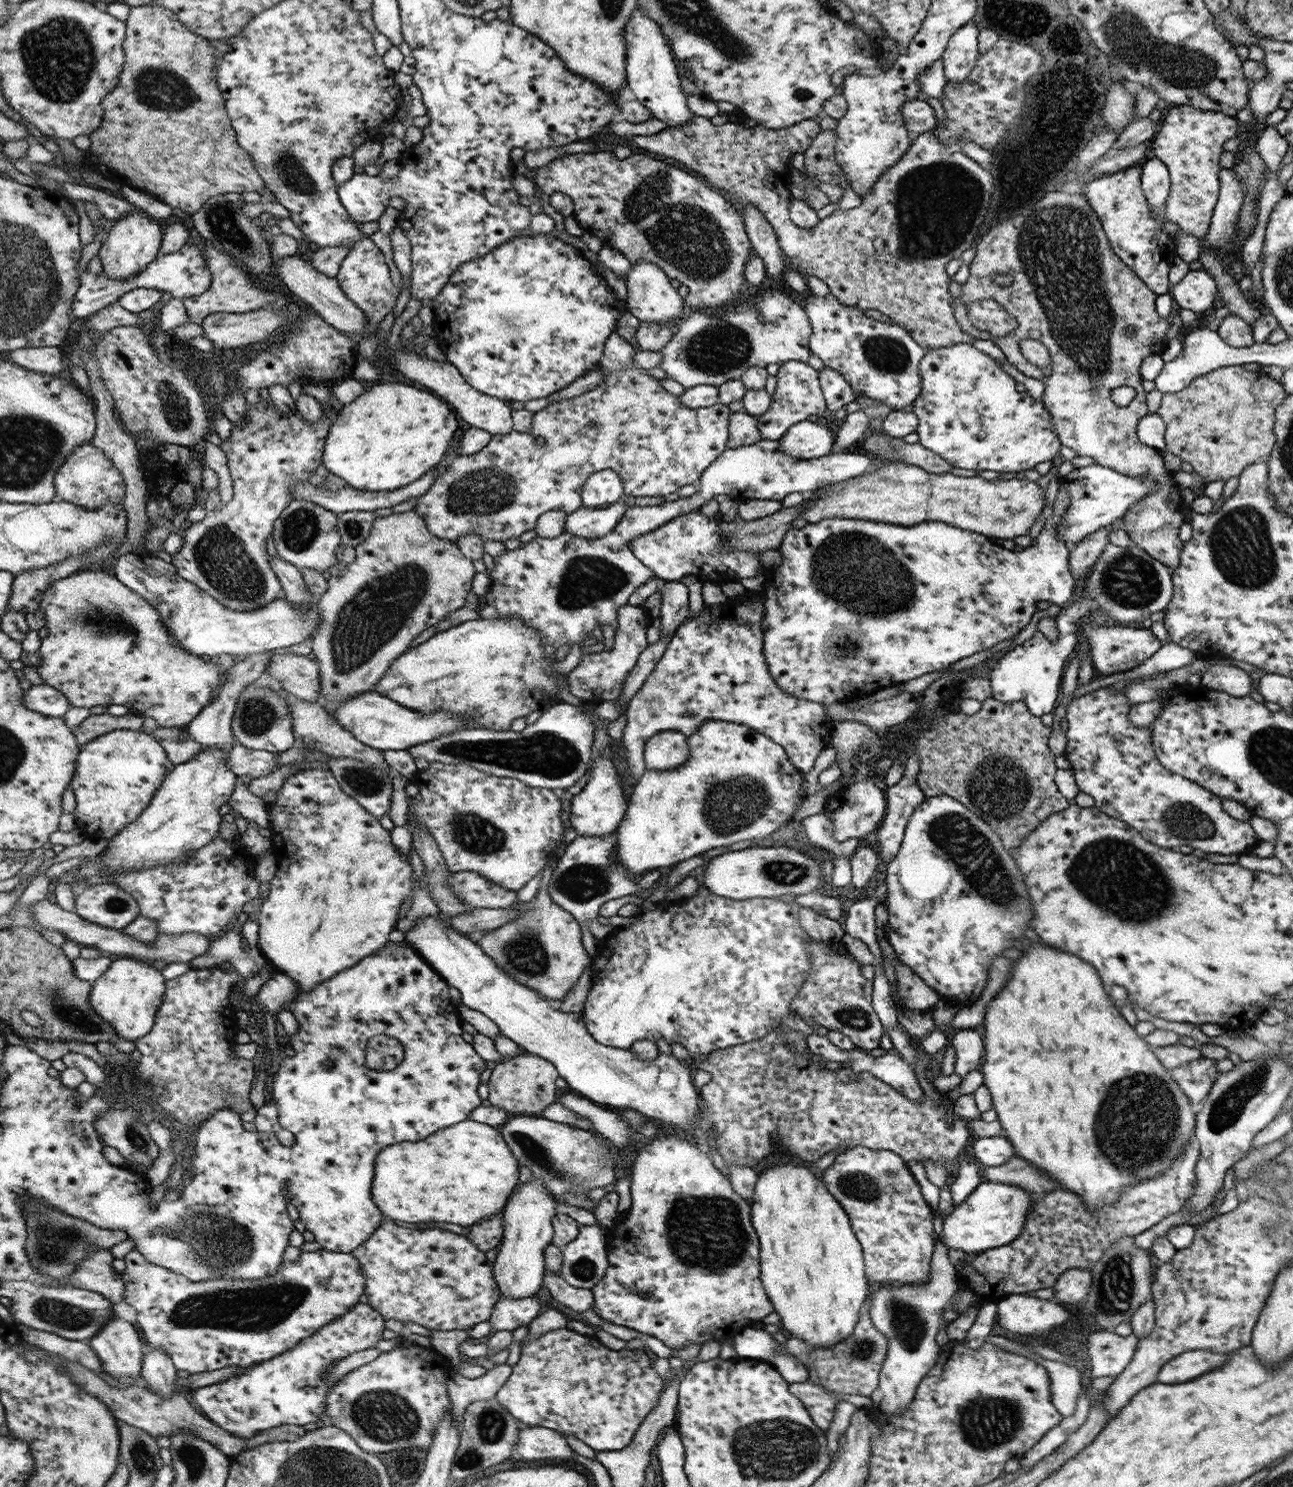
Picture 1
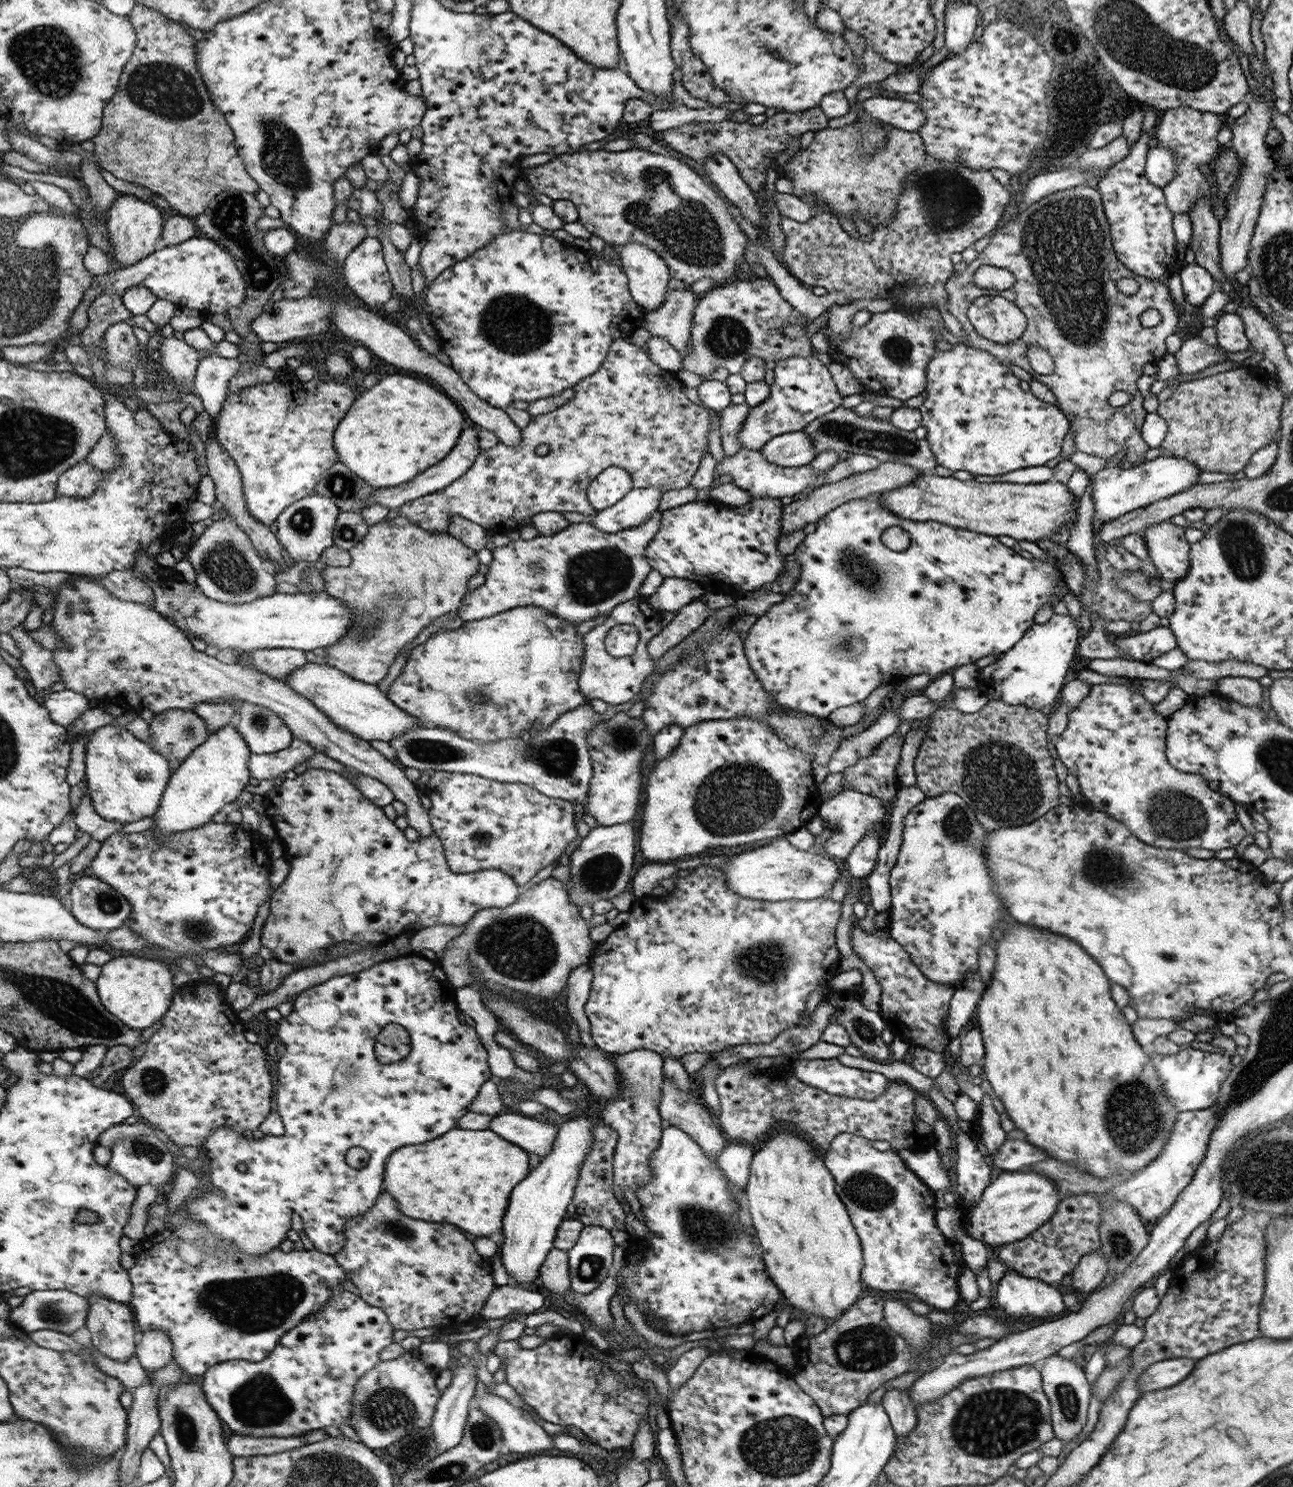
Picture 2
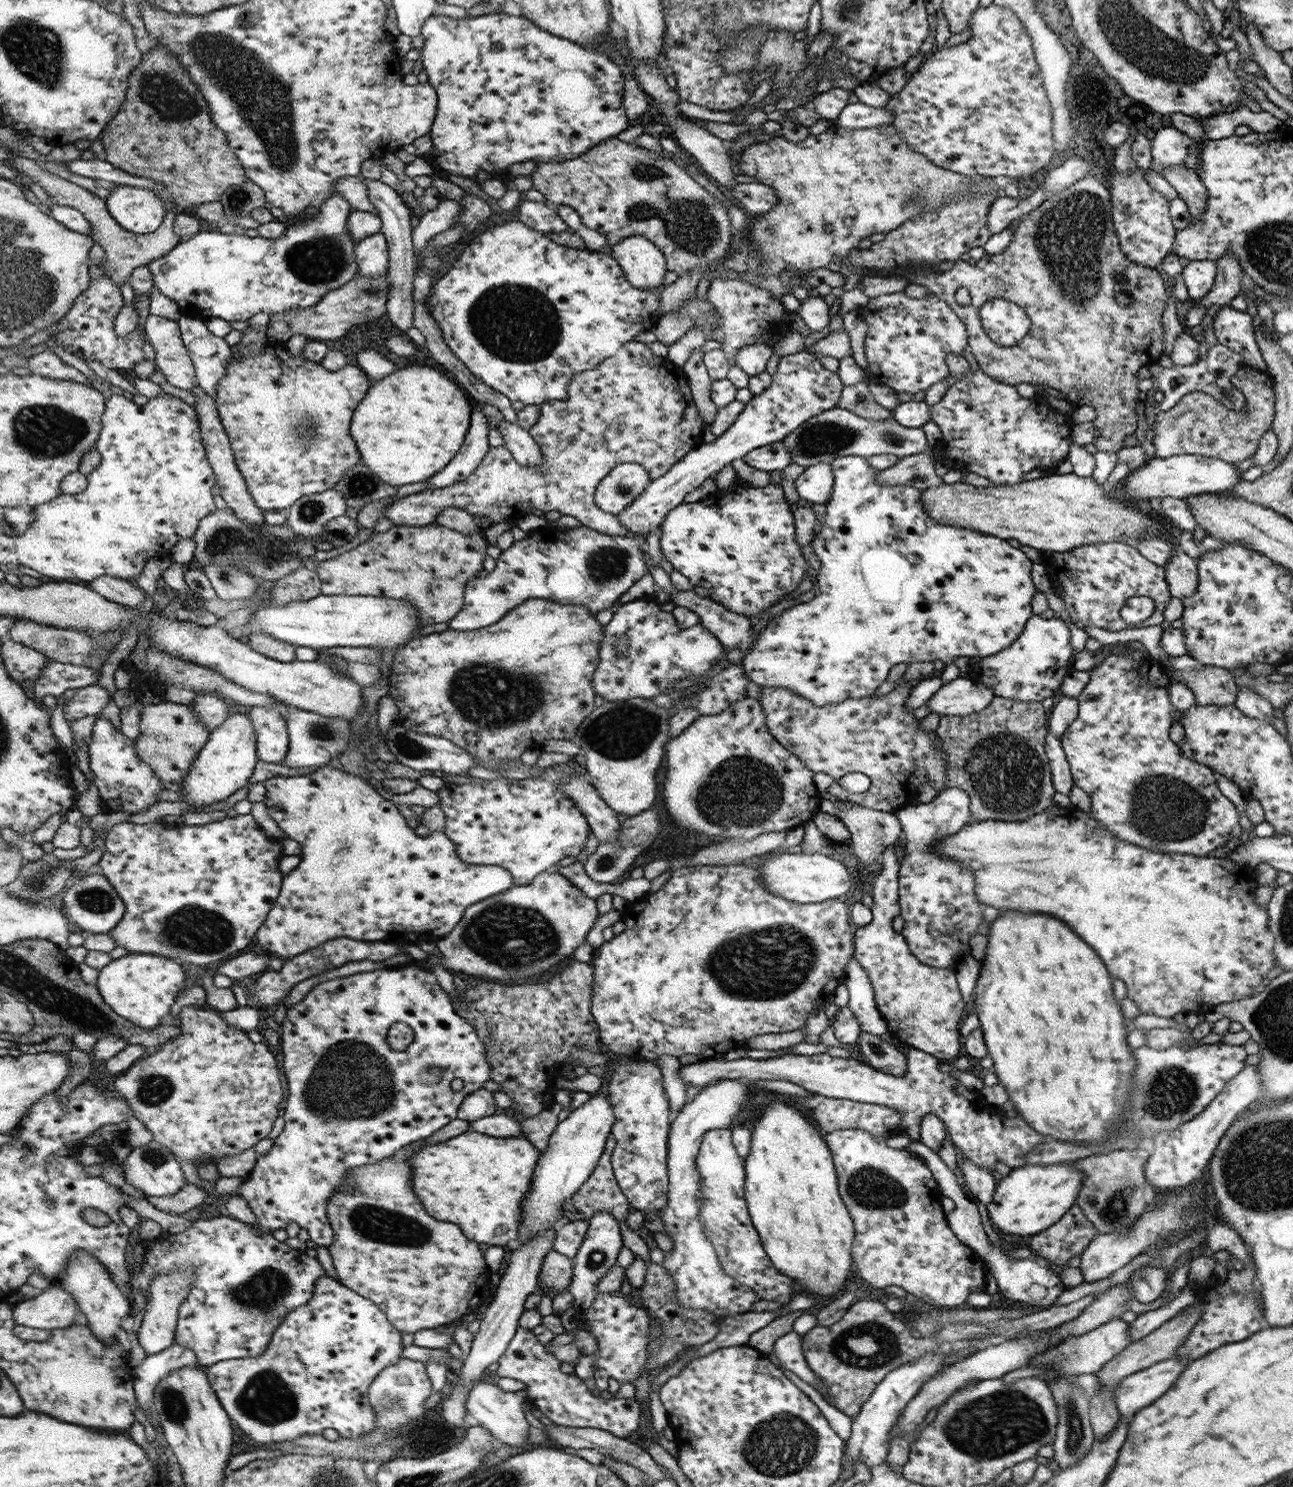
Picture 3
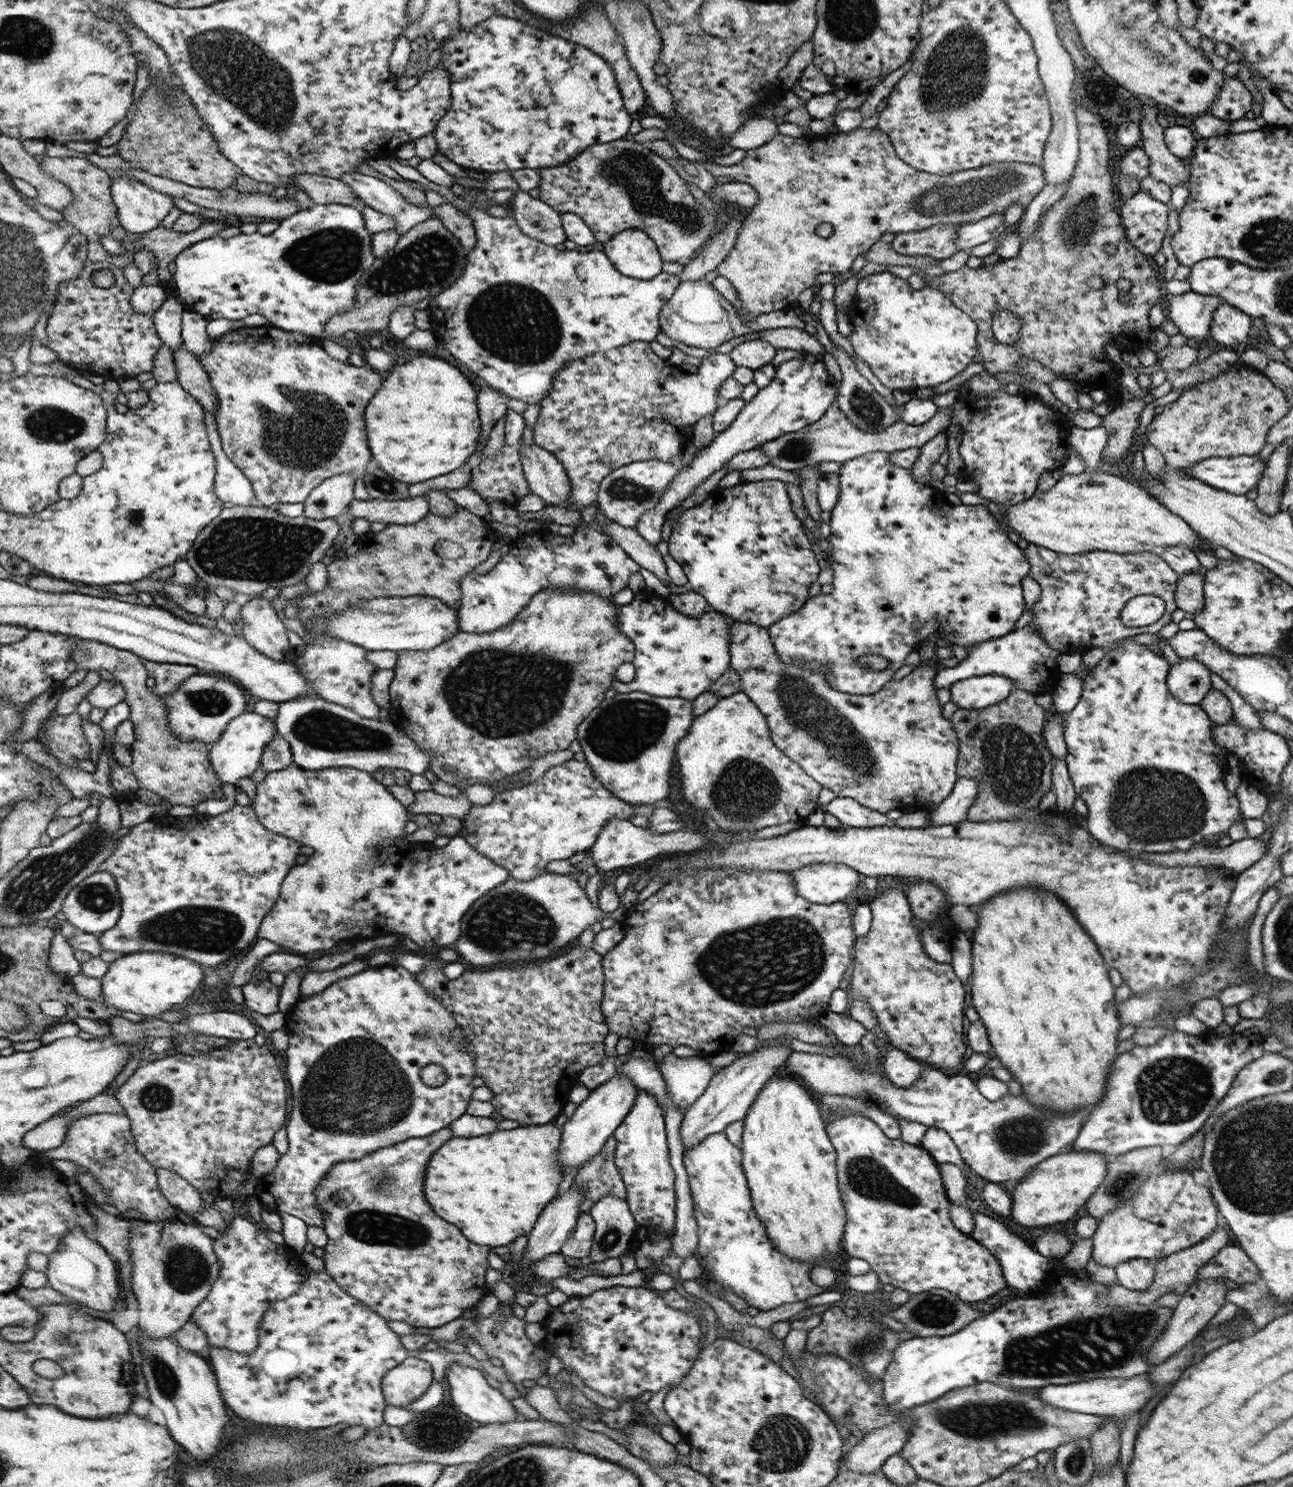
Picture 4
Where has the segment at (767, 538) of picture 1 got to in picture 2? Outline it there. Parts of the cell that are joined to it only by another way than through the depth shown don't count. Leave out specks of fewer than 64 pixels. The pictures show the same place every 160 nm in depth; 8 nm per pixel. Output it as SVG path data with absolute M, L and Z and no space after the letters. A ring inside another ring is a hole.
M902 461L881 462L874 470L850 475L841 481L814 488L812 493L808 494L805 498L799 499L797 502L793 502L782 508L781 536L786 536L792 532L800 531L801 529L803 530L806 525L816 524L820 517L824 517L834 508L846 502L864 498L875 493L884 494L888 490L906 486L914 482L921 473L922 472L917 468Z

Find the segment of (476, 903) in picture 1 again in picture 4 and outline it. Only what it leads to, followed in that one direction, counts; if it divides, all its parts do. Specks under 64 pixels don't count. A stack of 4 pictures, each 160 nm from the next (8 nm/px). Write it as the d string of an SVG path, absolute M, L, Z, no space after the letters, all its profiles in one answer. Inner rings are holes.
M296 763L285 770L268 773L257 784L250 805L260 821L276 834L311 846L316 852L305 865L290 869L281 882L276 904L260 924L260 938L303 955L332 948L345 939L352 942L374 939L388 932L408 936L422 948L451 947L461 937L465 913L490 890L512 878L506 867L481 855L458 834L444 847L404 841L408 837L404 833L408 810L386 787L362 770L350 767L304 770Z

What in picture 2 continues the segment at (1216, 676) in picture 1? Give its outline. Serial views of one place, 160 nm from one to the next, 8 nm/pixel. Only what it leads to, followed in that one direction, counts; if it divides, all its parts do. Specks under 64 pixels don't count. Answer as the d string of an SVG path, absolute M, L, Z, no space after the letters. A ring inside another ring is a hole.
M1226 676L1218 681L1218 693L1244 706L1259 706L1262 700L1262 686L1258 679Z

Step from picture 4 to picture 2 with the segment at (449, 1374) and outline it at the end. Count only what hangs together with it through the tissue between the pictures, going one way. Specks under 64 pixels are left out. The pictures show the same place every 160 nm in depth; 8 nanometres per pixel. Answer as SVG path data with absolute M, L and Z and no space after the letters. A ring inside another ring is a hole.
M479 1378L476 1379L474 1398L474 1407L481 1407L501 1427L508 1450L536 1456L555 1447L551 1436L534 1421L528 1411L514 1407L505 1399L489 1393L487 1386Z

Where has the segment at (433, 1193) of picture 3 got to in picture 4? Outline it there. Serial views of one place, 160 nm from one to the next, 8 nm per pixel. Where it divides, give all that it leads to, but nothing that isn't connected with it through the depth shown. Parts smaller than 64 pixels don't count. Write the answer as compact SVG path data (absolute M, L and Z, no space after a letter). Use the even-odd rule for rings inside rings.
M559 1123L528 1125L512 1130L498 1130L478 1138L452 1138L434 1158L430 1158L430 1170L426 1172L426 1198L434 1202L434 1210L462 1226L462 1232L470 1242L482 1246L504 1246L518 1236L527 1236L534 1228L540 1212L544 1212L562 1182L563 1172L559 1163L561 1129Z

